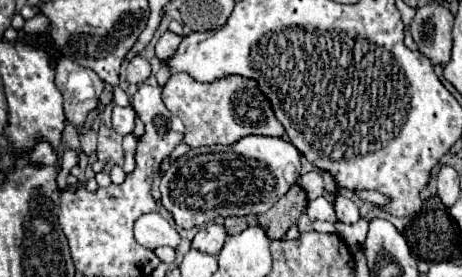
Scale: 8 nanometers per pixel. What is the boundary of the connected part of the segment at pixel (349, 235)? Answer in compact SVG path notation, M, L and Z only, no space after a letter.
M361 217L357 223L351 223L351 225L337 221L335 229L337 229L337 235L343 237L343 241L347 241L347 245L353 247L353 245L359 245L359 243L365 241L365 237L367 237L367 225L369 225L369 221Z

